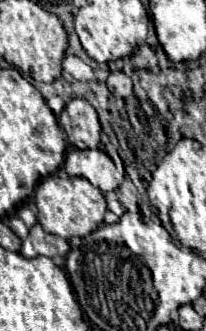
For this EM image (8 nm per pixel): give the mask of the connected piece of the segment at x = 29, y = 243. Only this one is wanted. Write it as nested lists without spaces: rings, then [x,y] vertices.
[[[34,224],[30,228],[30,234],[22,242],[20,254],[24,258],[36,258],[36,256],[66,256],[70,250],[68,242],[64,238],[58,238],[54,234],[48,234],[42,230],[40,224]]]

